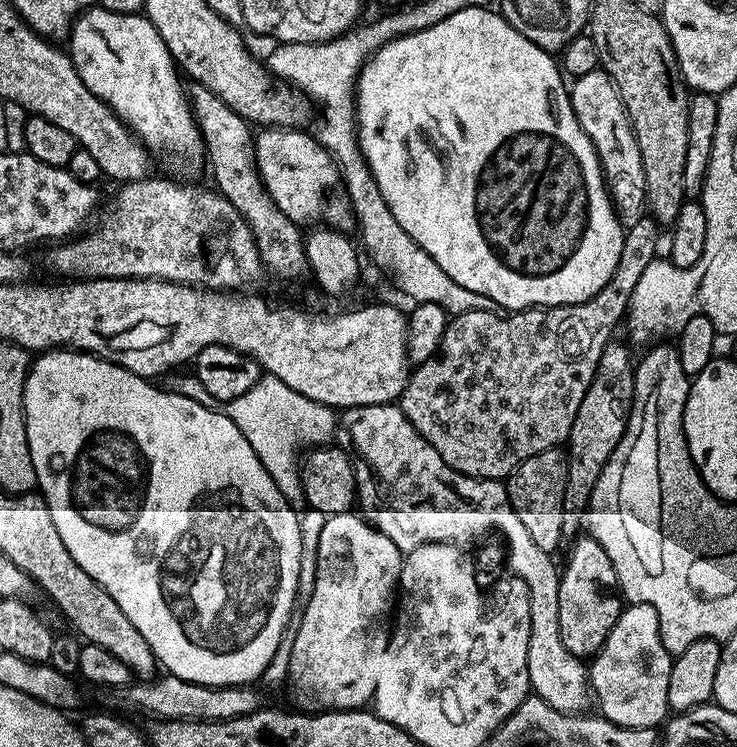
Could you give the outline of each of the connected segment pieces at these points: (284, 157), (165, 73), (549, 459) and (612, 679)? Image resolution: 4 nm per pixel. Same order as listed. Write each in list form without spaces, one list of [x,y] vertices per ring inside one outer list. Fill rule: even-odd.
[[[268,126],[255,133],[256,169],[260,171],[262,182],[278,210],[295,224],[304,226],[307,220],[321,216],[324,219],[321,221],[329,228],[351,229],[354,224],[352,203],[341,187],[340,167],[315,135],[304,131],[308,130]]]
[[[93,6],[76,17],[71,40],[70,55],[86,90],[106,102],[149,153],[166,156],[176,164],[204,156],[204,142],[188,105],[182,73],[147,16],[114,14],[103,6]]]
[[[558,447],[542,450],[542,454],[534,454],[534,458],[526,458],[526,462],[519,464],[506,480],[514,514],[518,514],[532,541],[550,553],[555,553],[556,547],[565,539],[562,534],[562,514],[567,477],[568,454],[563,447]]]
[[[628,604],[600,651],[590,660],[588,679],[595,703],[596,700],[600,703],[599,715],[618,726],[656,728],[663,725],[670,712],[668,691],[673,659],[673,653],[666,650],[660,637],[654,606]]]

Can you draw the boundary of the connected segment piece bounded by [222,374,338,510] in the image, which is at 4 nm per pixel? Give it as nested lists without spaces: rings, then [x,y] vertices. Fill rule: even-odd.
[[[267,374],[261,375],[259,382],[246,390],[246,394],[227,401],[222,411],[230,417],[234,426],[238,426],[238,430],[242,430],[242,434],[246,434],[246,442],[254,446],[254,454],[258,454],[262,466],[266,466],[266,474],[270,474],[270,478],[274,478],[274,486],[282,490],[282,498],[286,498],[293,508],[303,509],[304,488],[300,484],[298,467],[300,447],[303,444],[327,445],[331,441],[328,439],[338,432],[337,413],[322,402],[314,402],[298,394],[298,390],[290,390],[286,382]]]

